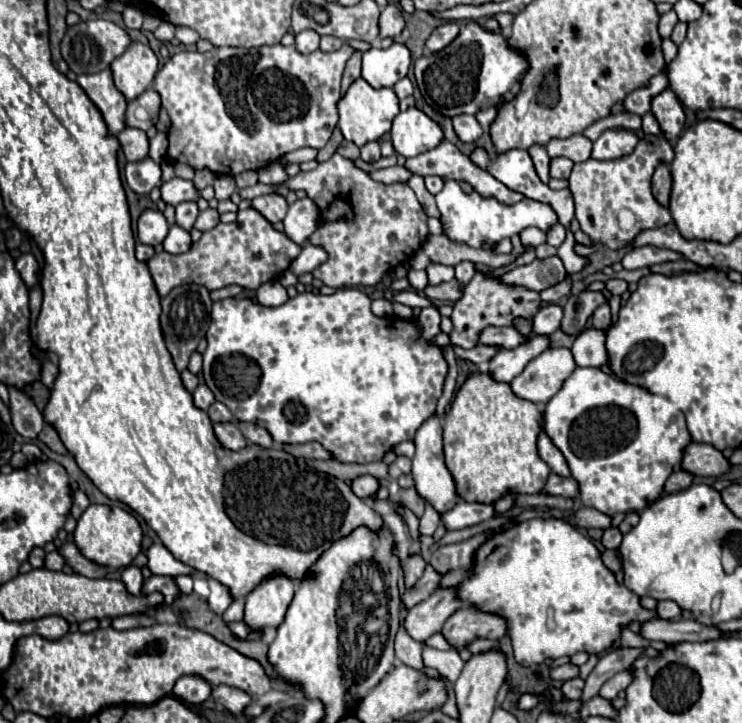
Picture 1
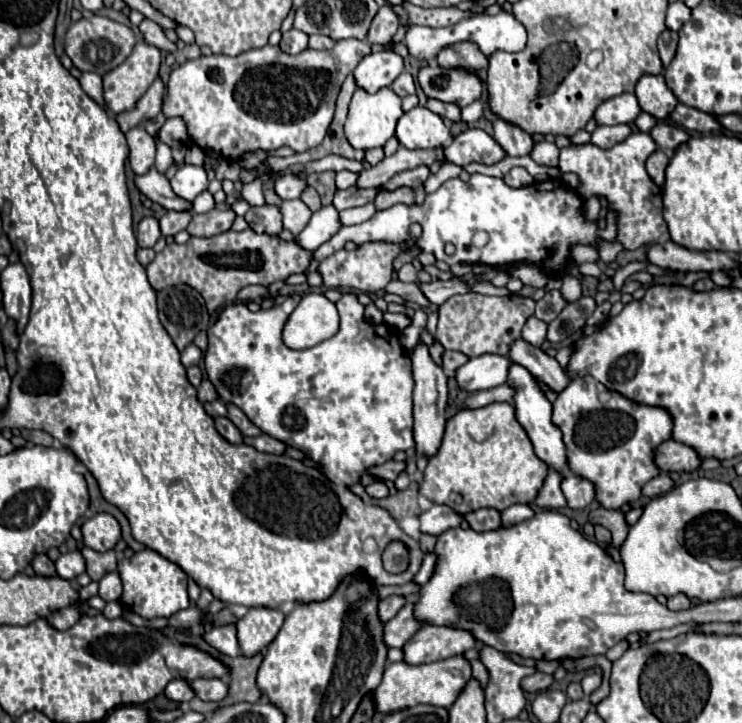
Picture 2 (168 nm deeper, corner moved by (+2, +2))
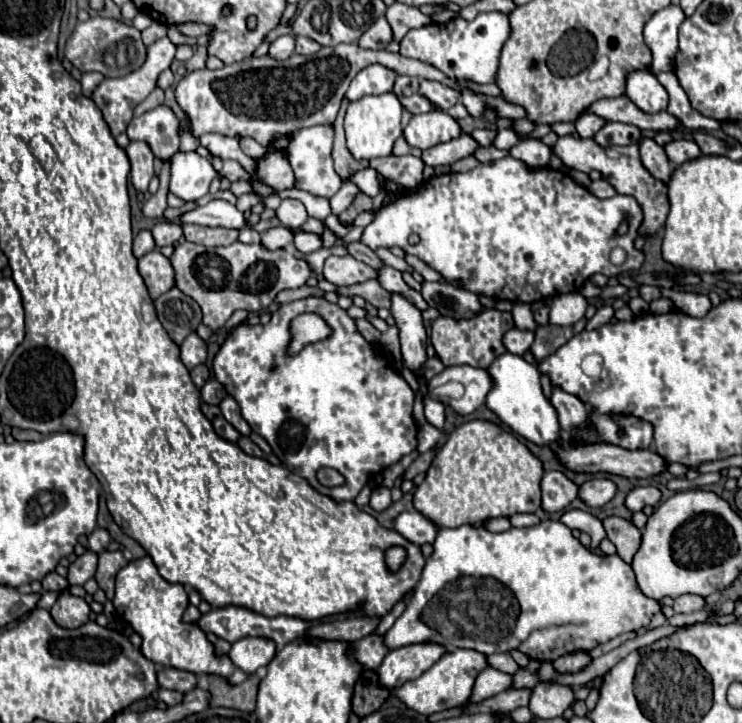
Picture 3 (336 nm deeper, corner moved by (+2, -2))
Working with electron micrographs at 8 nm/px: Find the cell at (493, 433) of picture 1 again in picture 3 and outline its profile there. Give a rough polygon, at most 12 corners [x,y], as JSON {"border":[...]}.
{"border":[[474,419],[436,453],[414,507],[438,527],[540,507],[542,461]]}

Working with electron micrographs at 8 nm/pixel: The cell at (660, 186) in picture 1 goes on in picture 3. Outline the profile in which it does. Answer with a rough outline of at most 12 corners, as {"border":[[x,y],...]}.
{"border":[[654,139],[640,141],[642,165],[668,183],[672,167]]}

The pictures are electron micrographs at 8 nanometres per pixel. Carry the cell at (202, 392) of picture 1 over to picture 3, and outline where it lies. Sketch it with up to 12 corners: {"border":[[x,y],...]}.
{"border":[[216,379],[206,381],[200,393],[208,405],[220,405],[226,389]]}

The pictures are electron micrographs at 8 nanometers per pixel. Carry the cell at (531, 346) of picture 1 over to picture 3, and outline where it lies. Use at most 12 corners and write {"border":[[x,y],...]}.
{"border":[[470,365],[446,367],[430,385],[458,381],[466,393],[448,403],[468,415],[486,401],[494,387],[486,369]]}

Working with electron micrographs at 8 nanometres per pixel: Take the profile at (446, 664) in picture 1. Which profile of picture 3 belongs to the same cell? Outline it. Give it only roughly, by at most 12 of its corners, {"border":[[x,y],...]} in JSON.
{"border":[[508,653],[488,655],[490,667],[514,675],[516,661]]}

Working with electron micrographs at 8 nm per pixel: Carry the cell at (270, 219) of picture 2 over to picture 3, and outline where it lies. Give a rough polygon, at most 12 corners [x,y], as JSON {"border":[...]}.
{"border":[[282,225],[260,233],[266,249],[292,245],[294,233]]}

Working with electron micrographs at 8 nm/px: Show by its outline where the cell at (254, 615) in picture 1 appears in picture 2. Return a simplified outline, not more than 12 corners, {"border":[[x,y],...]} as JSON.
{"border":[[248,609],[236,623],[242,655],[254,657],[278,635],[278,609]]}

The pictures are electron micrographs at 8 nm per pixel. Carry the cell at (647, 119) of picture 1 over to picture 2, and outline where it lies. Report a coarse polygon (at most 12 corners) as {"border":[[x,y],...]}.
{"border":[[660,121],[650,137],[660,149],[678,149],[690,135]]}

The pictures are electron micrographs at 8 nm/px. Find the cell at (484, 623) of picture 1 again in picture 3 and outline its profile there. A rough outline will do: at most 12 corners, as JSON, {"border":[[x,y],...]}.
{"border":[[434,643],[392,649],[378,669],[396,689],[420,677],[444,653]]}

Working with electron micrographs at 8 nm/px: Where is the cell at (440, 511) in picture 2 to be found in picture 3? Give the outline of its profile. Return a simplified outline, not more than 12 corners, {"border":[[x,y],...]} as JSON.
{"border":[[404,511],[396,531],[410,543],[434,543],[440,529],[420,511]]}

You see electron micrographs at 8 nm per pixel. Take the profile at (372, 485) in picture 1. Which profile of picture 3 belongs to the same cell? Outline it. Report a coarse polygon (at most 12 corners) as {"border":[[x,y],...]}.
{"border":[[376,487],[370,497],[374,511],[390,505],[390,489]]}

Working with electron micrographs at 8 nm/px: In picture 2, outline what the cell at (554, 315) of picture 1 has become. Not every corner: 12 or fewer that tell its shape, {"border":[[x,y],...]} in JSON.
{"border":[[530,317],[522,329],[522,339],[534,347],[546,341],[548,325]]}

